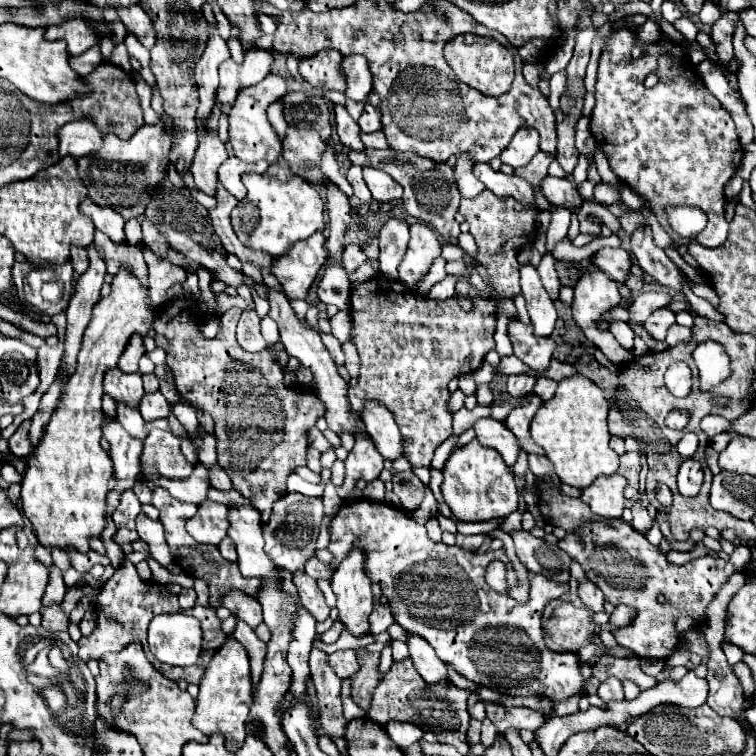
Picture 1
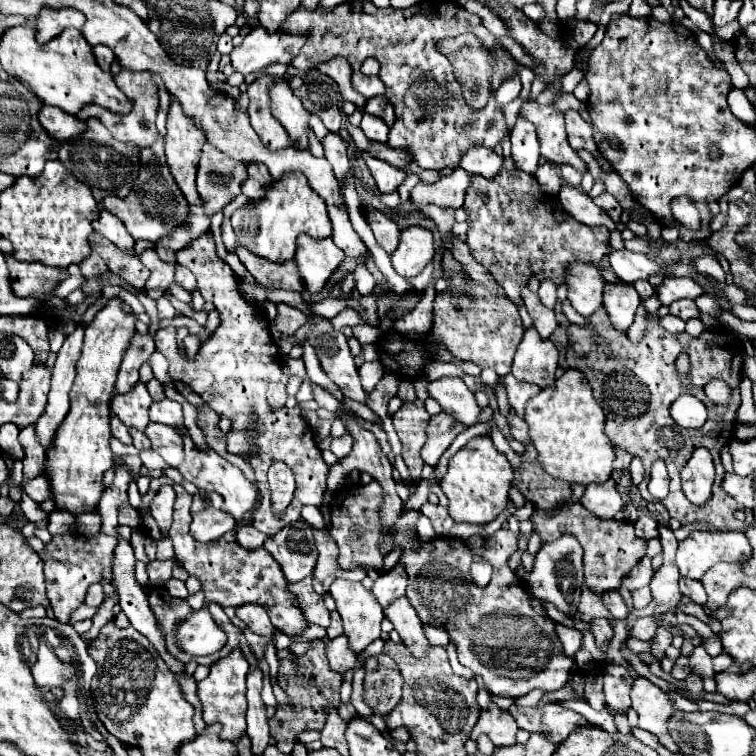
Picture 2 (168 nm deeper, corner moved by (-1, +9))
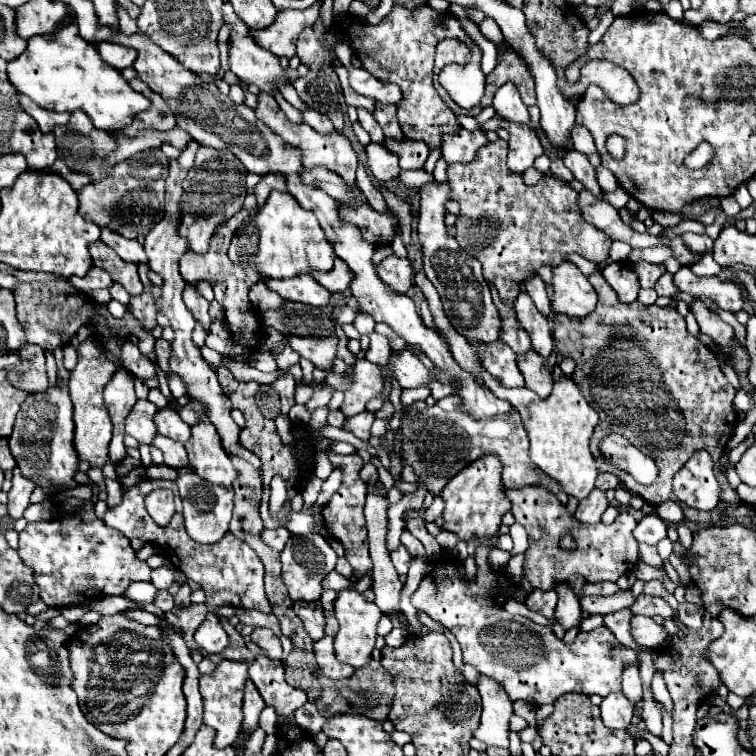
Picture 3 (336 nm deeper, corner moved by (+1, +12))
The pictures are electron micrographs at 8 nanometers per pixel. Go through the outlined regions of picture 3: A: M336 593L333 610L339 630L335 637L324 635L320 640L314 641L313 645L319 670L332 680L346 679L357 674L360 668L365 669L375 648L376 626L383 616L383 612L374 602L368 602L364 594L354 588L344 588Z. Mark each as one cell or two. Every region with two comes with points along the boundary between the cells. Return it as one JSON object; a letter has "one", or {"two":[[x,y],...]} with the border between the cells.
{"A":{"two":[[334,637],[333,652],[335,656],[357,670]]}}

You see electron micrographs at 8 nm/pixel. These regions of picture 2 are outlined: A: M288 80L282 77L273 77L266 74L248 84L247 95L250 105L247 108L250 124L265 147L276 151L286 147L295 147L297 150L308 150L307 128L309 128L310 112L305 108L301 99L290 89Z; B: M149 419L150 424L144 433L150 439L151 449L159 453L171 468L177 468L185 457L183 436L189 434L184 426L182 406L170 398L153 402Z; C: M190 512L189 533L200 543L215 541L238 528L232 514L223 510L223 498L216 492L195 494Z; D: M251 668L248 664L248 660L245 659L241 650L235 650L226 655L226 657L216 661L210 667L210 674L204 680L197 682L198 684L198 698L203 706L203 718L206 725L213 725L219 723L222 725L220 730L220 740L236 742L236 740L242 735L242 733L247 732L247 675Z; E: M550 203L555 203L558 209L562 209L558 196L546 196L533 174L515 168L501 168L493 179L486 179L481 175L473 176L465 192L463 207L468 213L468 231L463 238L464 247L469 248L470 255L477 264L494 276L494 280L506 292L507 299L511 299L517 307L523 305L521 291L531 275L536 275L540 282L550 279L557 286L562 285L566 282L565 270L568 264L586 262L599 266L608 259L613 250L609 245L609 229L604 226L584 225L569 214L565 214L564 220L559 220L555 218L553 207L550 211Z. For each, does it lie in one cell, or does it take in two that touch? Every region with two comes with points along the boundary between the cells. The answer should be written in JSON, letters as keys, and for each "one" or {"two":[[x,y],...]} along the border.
{"A":{"two":[[274,78],[268,88],[270,111],[289,136],[292,144]]},"B":{"two":[[150,422],[162,422],[167,426],[171,426],[182,436]]},"C":"one","D":"one","E":"one"}

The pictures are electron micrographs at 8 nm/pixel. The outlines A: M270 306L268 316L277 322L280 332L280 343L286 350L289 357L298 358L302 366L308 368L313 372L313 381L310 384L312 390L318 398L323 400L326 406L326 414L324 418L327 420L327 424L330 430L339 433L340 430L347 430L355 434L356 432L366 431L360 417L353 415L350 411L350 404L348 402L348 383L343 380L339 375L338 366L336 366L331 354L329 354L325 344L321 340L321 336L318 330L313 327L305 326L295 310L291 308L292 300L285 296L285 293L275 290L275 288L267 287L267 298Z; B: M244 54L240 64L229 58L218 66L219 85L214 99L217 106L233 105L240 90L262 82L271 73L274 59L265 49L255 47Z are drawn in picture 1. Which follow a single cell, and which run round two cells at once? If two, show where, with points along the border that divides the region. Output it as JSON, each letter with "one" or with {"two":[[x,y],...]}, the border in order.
{"A":"one","B":"one"}

